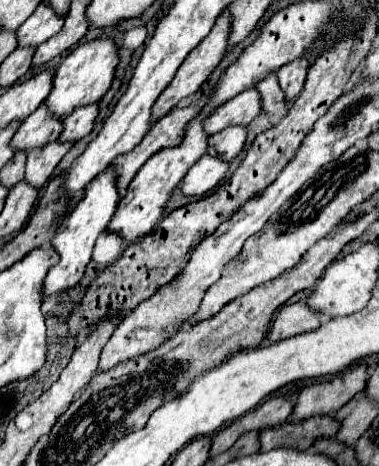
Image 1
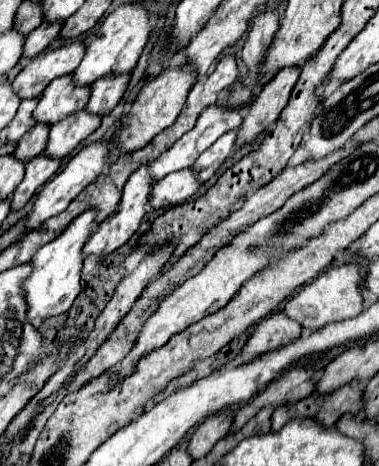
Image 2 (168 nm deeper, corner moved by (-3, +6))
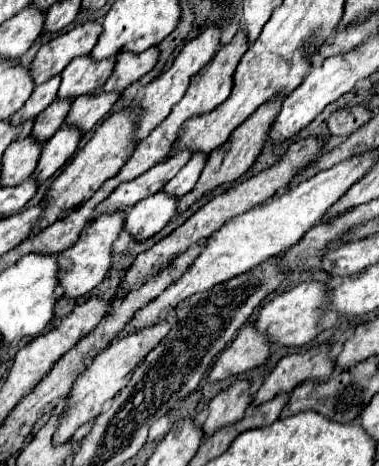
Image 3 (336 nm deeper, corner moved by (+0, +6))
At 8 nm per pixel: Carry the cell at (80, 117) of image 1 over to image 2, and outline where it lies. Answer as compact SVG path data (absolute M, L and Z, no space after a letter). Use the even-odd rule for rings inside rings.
M132 72L126 74L106 74L92 84L92 96L88 102L88 110L94 114L108 114L124 96L124 90L130 82Z

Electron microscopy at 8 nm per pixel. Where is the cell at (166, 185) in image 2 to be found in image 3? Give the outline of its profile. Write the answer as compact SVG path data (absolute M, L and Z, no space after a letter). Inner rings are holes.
M155 192L127 210L125 230L131 232L133 238L145 240L157 234L175 214L177 214L179 198L167 196L167 192Z

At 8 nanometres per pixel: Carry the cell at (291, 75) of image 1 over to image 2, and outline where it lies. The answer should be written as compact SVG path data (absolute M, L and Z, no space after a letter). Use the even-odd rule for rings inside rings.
M284 68L274 80L270 80L270 84L266 84L266 88L262 88L254 104L250 106L248 116L238 128L234 150L252 144L258 138L258 134L262 134L272 122L278 120L280 112L288 104L292 88L298 82L298 76L300 76L300 68Z

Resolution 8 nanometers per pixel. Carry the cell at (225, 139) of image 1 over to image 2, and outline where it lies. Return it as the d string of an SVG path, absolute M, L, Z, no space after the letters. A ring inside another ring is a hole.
M230 130L222 134L208 150L200 154L200 158L194 162L194 172L198 174L200 182L206 182L208 178L214 176L214 172L224 164L224 160L232 154L232 146L236 140L236 130Z

